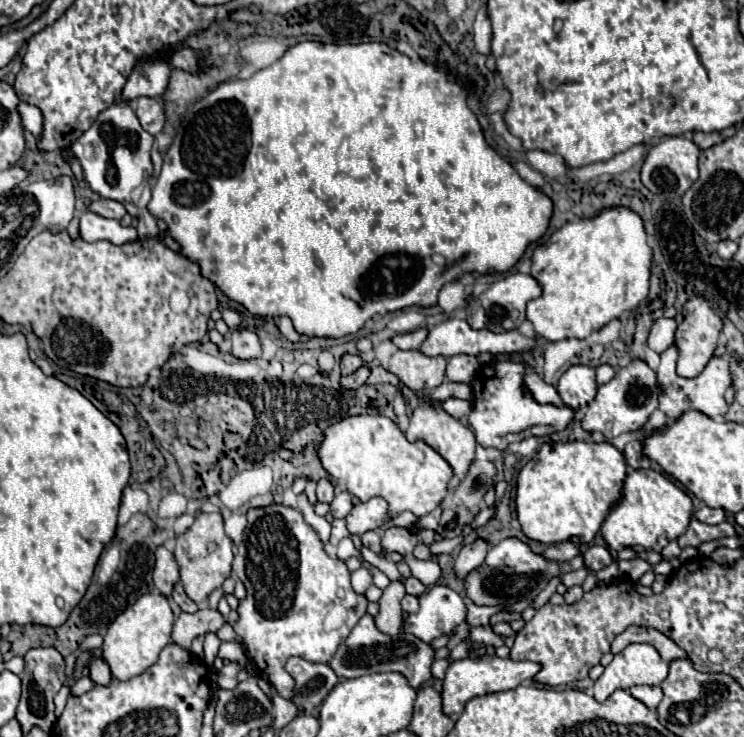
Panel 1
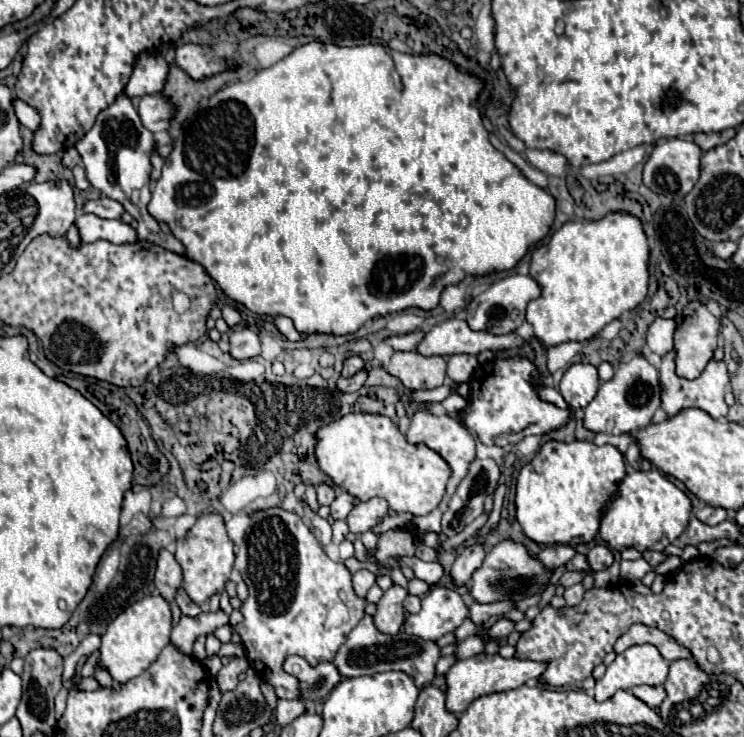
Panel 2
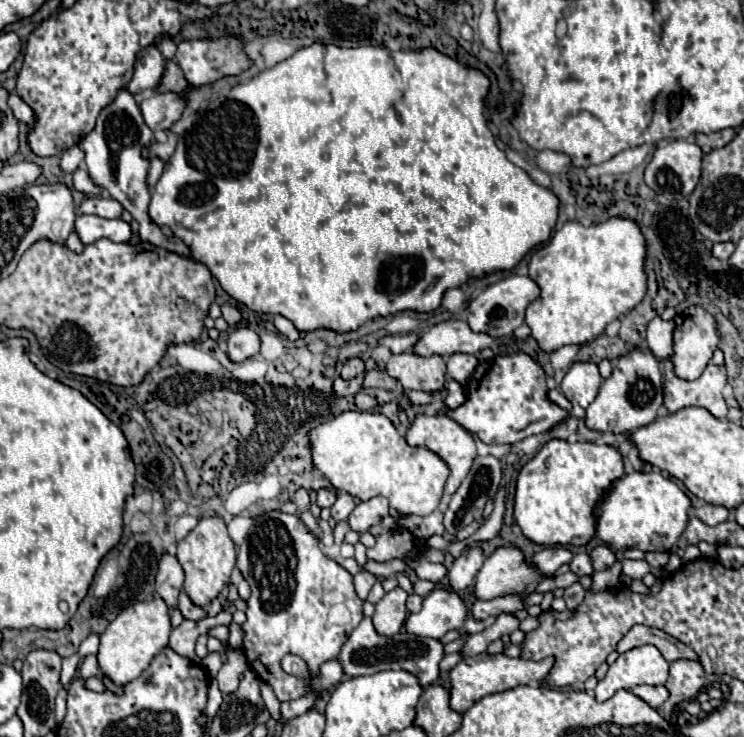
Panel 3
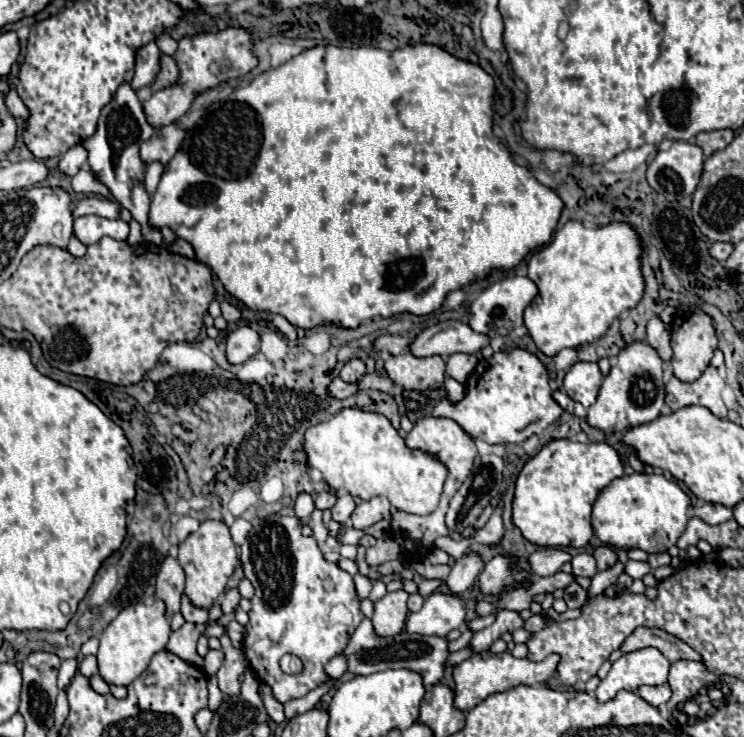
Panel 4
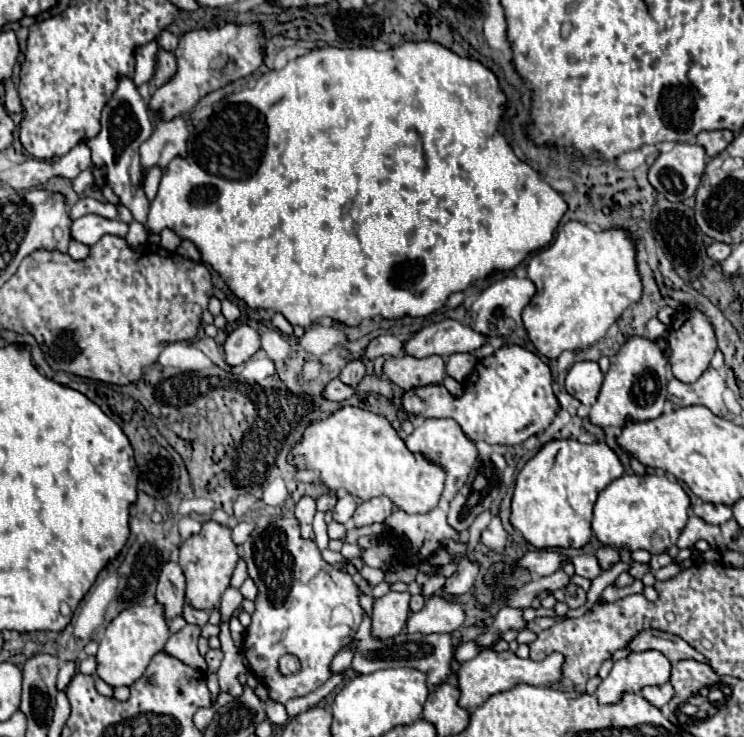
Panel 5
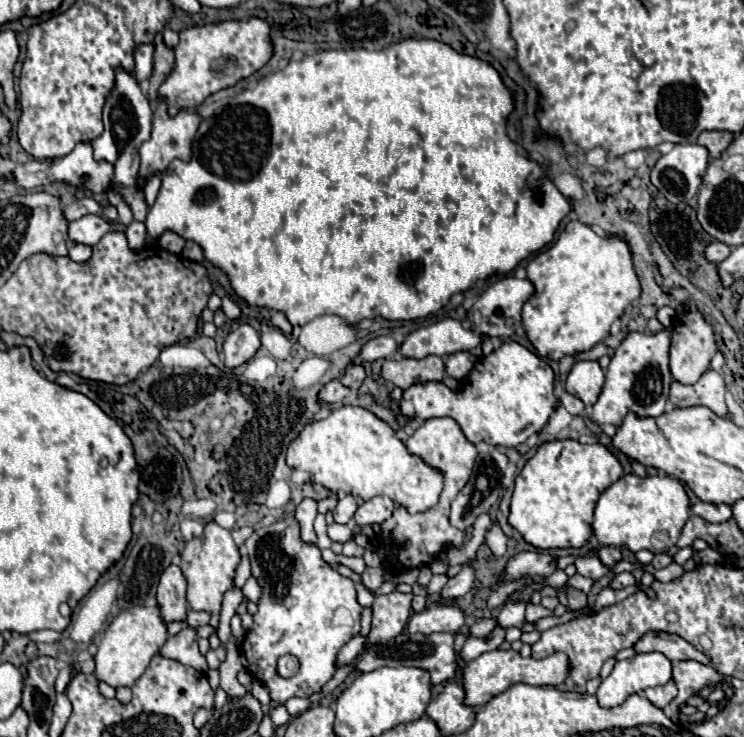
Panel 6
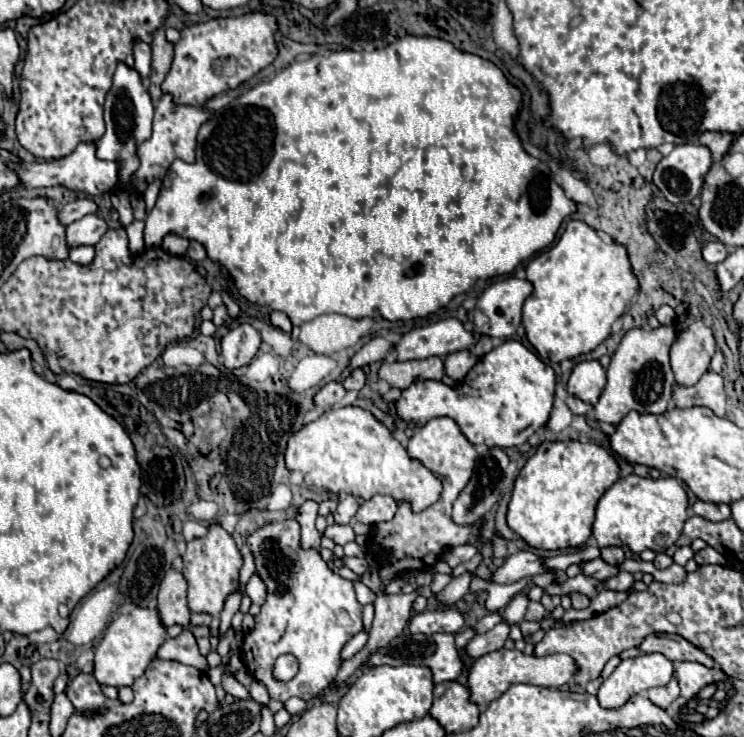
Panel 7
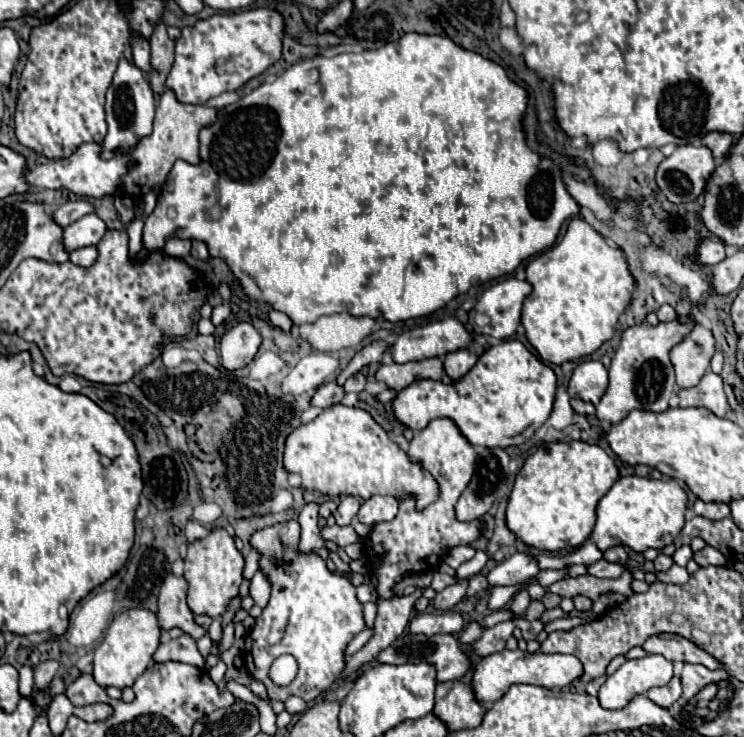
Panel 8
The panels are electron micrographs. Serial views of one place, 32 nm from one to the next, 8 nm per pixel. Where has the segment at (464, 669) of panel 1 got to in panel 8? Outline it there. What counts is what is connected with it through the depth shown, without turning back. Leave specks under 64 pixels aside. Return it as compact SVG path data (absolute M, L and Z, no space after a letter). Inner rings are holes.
M502 650L494 652L490 656L484 656L472 672L472 690L476 700L484 704L484 708L492 706L496 700L500 700L510 684L534 684L534 686L544 686L544 688L564 688L582 674L582 664L578 658L570 654L528 654L522 650Z

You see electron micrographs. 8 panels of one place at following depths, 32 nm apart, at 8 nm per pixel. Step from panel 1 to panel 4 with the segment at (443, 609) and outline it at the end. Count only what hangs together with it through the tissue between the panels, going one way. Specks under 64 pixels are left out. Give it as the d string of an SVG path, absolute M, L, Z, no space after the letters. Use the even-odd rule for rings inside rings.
M436 590L424 600L420 612L408 616L406 630L420 636L446 636L450 630L460 628L464 620L466 612L462 600L456 594Z

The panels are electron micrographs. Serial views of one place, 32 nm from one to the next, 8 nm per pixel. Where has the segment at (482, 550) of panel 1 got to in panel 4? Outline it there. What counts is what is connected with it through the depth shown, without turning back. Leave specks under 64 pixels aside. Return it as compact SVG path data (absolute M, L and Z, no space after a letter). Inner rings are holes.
M468 552L460 560L456 560L456 564L452 566L450 576L446 578L446 586L450 588L452 594L466 592L474 584L476 576L480 574L482 568L484 568L484 560L480 558L480 554Z

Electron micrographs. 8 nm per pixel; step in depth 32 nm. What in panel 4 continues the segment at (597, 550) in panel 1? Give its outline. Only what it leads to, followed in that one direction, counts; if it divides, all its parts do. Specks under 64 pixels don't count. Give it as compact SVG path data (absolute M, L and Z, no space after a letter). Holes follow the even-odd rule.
M608 546L596 548L596 550L594 550L594 558L596 558L596 568L598 568L598 570L610 568L610 566L614 566L614 562L618 560L618 558L616 558L616 552L614 552L612 548L608 548Z

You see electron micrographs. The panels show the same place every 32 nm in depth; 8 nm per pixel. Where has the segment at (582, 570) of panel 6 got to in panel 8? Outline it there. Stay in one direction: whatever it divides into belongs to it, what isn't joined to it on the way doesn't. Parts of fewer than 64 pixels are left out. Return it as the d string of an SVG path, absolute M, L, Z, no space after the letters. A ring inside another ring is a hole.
M598 560L598 562L590 564L590 566L586 566L586 570L588 570L588 574L592 574L596 578L618 578L624 572L624 566L610 564L606 560Z

